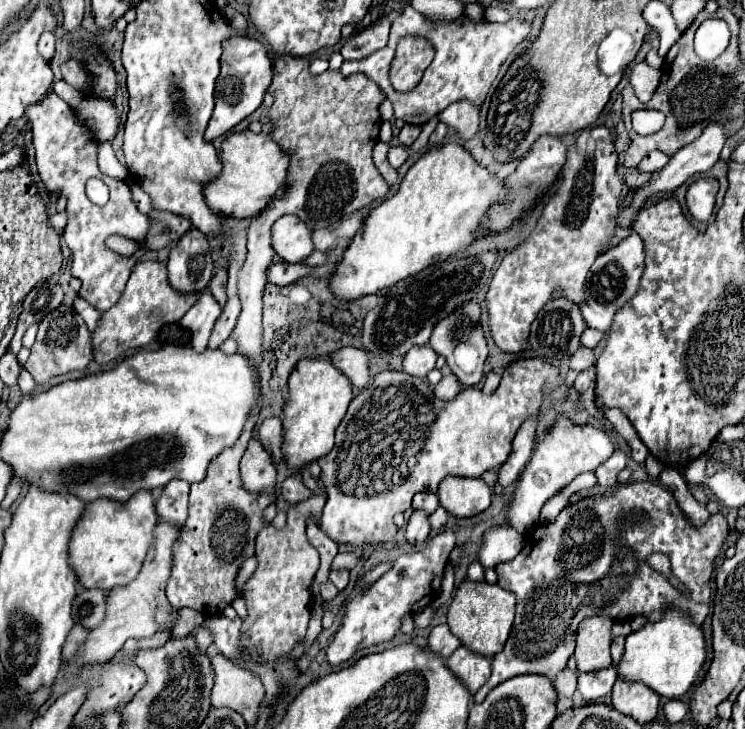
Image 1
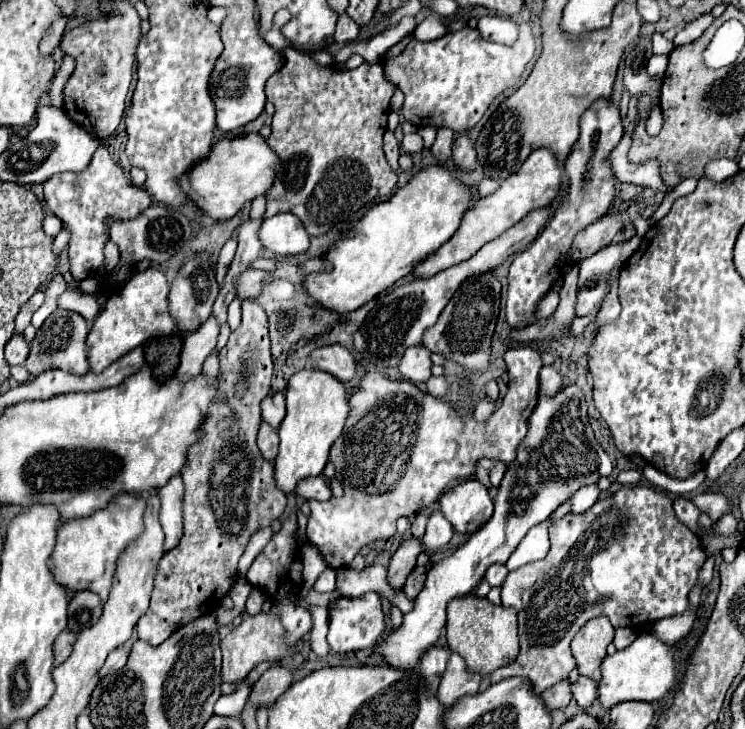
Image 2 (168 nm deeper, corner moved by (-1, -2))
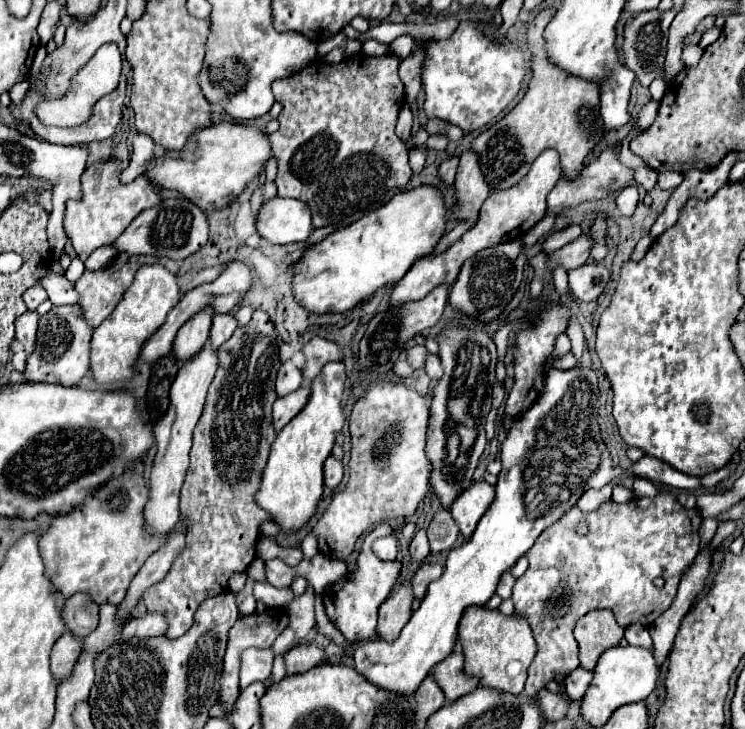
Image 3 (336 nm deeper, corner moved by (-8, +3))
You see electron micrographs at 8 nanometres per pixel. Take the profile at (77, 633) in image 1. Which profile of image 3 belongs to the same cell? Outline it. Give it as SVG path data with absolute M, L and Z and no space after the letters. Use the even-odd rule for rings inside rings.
M69 631L57 639L51 651L51 673L57 685L73 673L77 657L81 655L81 647L83 647L83 639L71 635Z

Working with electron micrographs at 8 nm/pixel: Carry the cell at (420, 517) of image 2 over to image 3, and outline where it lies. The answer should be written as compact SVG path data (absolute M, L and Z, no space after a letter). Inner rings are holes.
M419 529L419 531L415 533L415 537L413 537L411 545L409 545L409 555L411 555L411 559L417 561L417 563L421 563L421 561L429 555L429 541L427 541L425 529Z

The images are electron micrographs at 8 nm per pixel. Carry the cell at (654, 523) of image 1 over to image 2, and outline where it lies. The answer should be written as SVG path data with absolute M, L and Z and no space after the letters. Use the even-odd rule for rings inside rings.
M626 486L610 498L598 500L584 514L566 514L550 526L550 552L538 562L530 562L508 572L502 584L502 604L518 612L520 652L514 662L490 674L490 684L510 676L528 678L536 692L544 692L566 678L576 666L570 642L576 632L592 618L606 616L614 628L644 626L662 618L680 616L690 608L688 592L698 584L698 574L706 562L706 552L698 534L690 532L672 510L668 494L650 486Z

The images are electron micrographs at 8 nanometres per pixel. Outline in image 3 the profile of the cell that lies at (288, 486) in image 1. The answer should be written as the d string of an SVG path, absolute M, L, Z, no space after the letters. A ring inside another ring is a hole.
M329 455L325 461L325 485L329 489L335 489L341 483L341 479L343 479L343 465L339 459Z

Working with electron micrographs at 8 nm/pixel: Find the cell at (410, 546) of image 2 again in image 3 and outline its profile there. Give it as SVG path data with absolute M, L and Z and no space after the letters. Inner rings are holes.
M401 583L393 589L391 597L381 605L377 635L387 639L387 643L397 639L397 633L401 633L401 629L409 621L411 601L413 601L411 583Z

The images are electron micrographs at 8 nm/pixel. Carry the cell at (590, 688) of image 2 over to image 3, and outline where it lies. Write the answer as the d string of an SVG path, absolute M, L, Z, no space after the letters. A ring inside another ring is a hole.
M577 667L575 671L571 671L571 675L565 681L565 689L567 689L567 693L569 693L569 697L573 701L579 701L585 695L585 689L591 683L591 677L593 677L593 673L585 671L581 667Z

